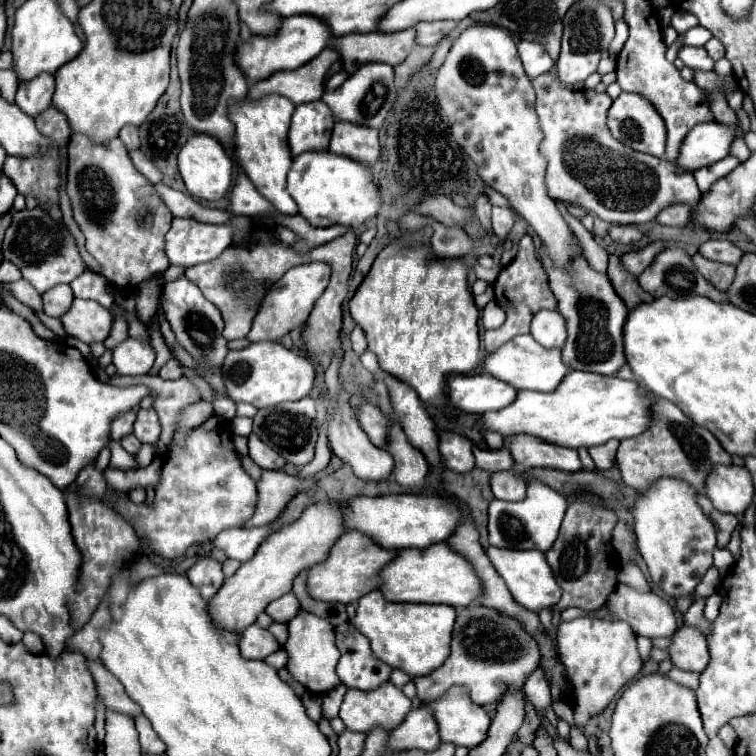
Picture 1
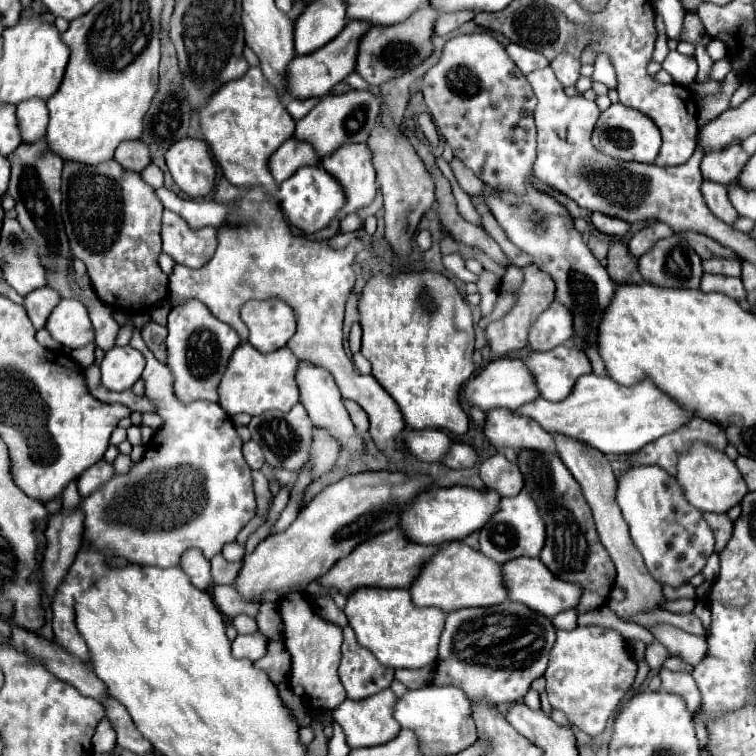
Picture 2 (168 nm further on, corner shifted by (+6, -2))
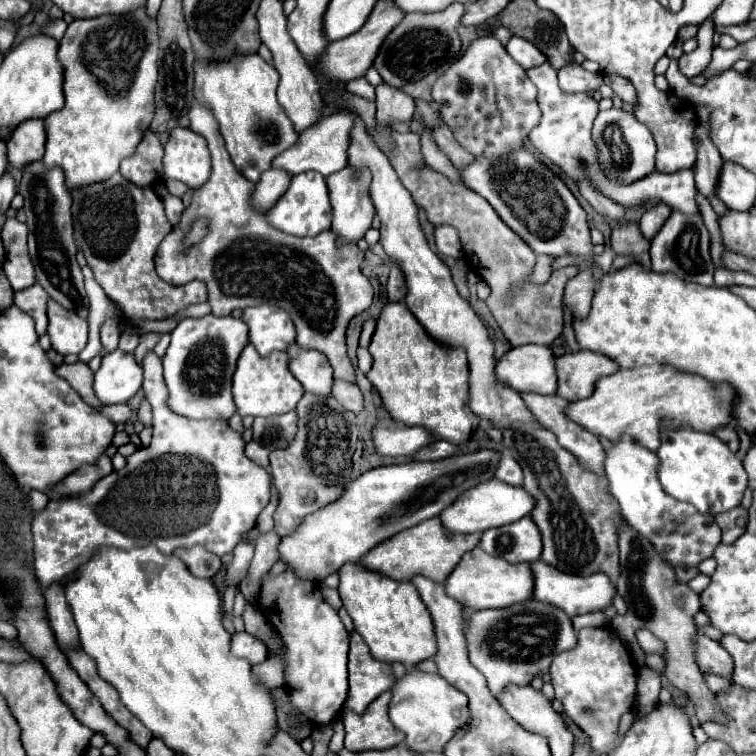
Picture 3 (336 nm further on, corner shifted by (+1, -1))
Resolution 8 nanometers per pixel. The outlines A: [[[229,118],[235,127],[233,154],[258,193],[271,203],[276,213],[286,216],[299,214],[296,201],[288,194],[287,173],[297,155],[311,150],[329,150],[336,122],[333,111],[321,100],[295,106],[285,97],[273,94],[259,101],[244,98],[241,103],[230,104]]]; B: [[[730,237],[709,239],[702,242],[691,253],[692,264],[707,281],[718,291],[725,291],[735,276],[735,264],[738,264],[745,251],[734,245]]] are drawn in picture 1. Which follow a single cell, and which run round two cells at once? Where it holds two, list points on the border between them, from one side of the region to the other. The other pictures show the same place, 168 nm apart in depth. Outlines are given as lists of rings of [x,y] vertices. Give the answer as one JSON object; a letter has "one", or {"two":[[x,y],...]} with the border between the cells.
{"A":{"two":[[295,106],[287,132],[287,142],[293,157]]},"B":{"two":[[695,250],[706,258],[734,265]]}}

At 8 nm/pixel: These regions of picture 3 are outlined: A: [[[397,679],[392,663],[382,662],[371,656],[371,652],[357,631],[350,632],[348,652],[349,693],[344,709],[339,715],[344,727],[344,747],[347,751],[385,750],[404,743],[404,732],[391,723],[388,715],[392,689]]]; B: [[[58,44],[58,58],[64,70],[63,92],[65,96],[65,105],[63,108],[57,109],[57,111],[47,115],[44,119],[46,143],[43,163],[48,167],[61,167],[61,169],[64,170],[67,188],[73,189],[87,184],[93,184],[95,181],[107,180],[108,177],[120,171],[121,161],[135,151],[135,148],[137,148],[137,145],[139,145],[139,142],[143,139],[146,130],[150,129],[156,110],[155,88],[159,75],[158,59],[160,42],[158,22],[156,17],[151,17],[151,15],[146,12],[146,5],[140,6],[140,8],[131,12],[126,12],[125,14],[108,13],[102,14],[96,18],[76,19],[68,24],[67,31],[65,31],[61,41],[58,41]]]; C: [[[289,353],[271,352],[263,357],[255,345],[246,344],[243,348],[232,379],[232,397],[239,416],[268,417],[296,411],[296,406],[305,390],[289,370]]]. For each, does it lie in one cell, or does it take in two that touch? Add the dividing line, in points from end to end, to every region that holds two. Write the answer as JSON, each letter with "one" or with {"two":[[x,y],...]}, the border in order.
{"A":{"two":[[391,691],[383,691],[362,712],[348,708],[344,709]]},"B":"one","C":"one"}

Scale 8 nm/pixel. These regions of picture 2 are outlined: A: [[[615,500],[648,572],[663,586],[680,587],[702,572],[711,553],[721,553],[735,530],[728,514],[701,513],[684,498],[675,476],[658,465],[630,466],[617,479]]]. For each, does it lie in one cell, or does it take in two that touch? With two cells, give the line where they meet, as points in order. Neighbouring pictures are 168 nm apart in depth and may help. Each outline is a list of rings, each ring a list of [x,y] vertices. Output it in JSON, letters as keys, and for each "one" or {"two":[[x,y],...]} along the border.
{"A":{"two":[[703,513],[703,518],[714,535],[715,551]]}}

